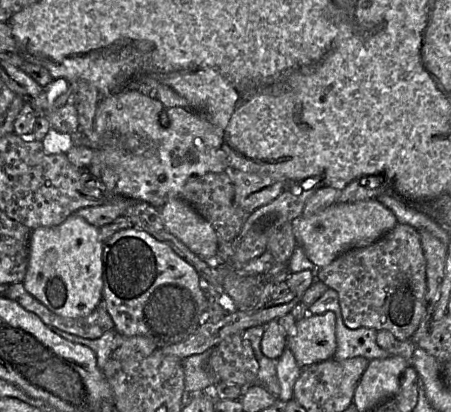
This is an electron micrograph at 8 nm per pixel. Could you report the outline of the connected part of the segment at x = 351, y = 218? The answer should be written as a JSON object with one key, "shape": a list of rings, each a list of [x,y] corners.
{"shape":[[[375,198],[354,203],[338,203],[310,216],[295,221],[296,245],[301,246],[307,258],[319,269],[329,265],[341,253],[371,245],[398,223],[395,214]]]}

